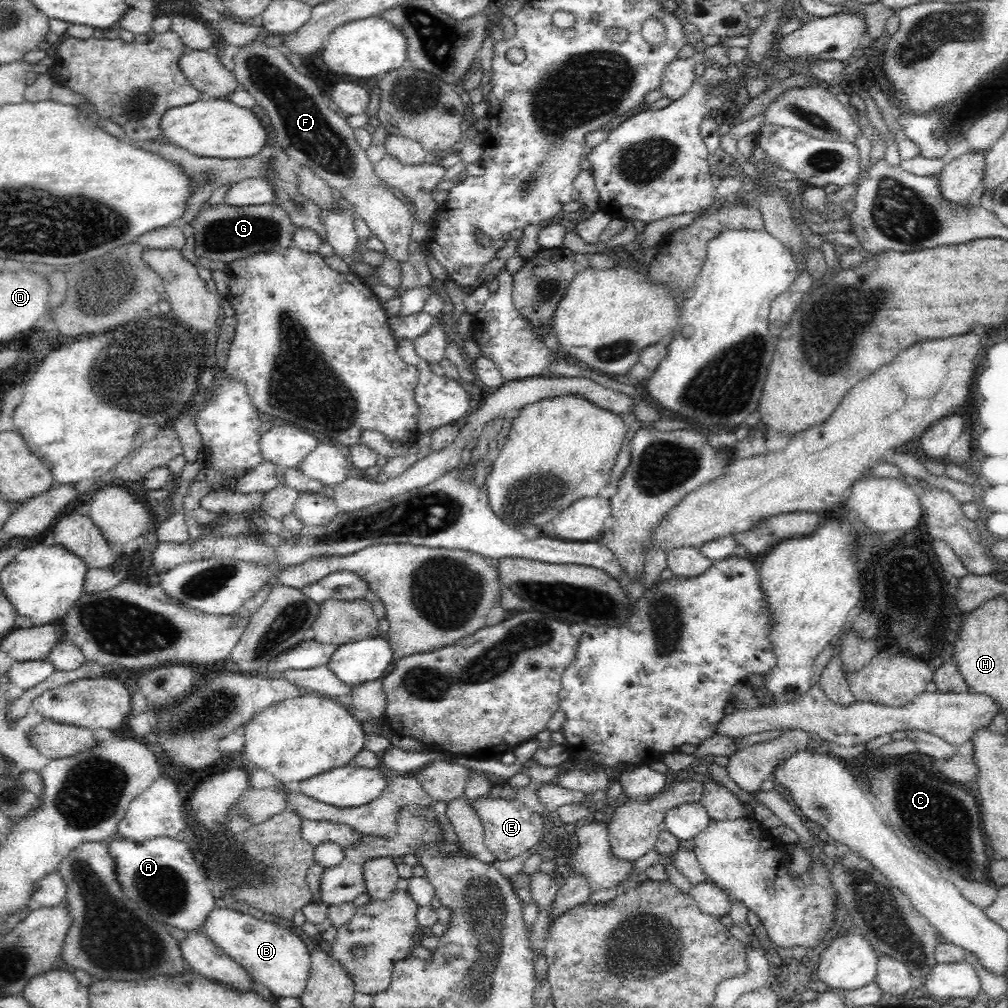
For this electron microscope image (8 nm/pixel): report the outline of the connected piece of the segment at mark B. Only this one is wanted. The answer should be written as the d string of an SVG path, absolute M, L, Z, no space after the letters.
M215 906L200 928L201 933L235 960L252 976L255 982L264 984L276 998L280 996L299 997L311 967L310 951L304 941L294 933L272 923L270 918L256 916L249 910L234 912Z

